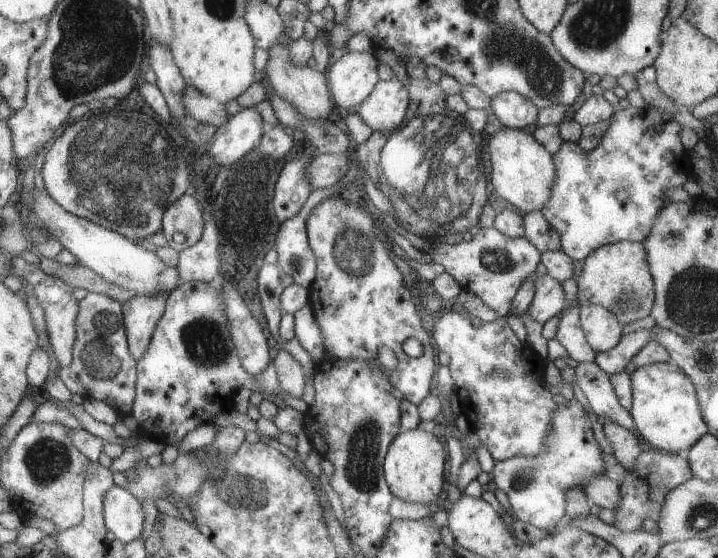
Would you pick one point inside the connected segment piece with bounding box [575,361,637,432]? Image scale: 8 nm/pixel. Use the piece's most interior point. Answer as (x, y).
(596, 384)

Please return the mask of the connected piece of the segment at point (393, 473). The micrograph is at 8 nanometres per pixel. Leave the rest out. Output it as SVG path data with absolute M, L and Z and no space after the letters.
M418 427L404 431L394 438L388 447L383 464L386 482L394 496L407 503L423 505L438 500L444 486L444 468L446 468L444 444L434 432L427 432Z

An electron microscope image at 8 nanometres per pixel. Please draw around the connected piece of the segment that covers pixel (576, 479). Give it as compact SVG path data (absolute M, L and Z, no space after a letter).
M572 397L557 405L552 413L551 427L543 440L543 451L536 456L516 455L495 461L492 474L498 488L507 494L510 508L520 519L540 530L550 531L567 514L566 491L585 487L594 475L605 474L602 452L594 437L590 417L578 399Z

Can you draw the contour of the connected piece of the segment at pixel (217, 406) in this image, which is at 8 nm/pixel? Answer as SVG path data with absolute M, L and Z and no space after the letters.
M189 282L169 292L164 314L157 322L146 352L137 362L137 393L130 415L138 421L139 433L144 437L179 448L188 432L196 430L202 424L215 424L217 414L229 410L234 394L240 388L258 392L263 400L274 402L279 409L290 407L301 413L309 409L304 400L290 396L284 389L277 393L267 393L259 387L253 375L240 362L225 308L223 290L213 282Z

